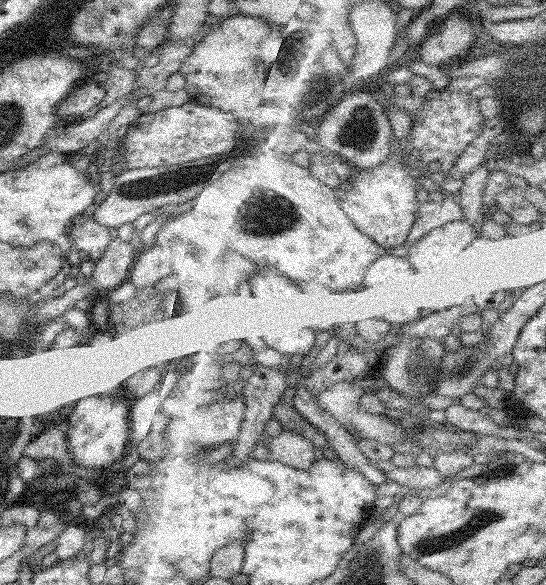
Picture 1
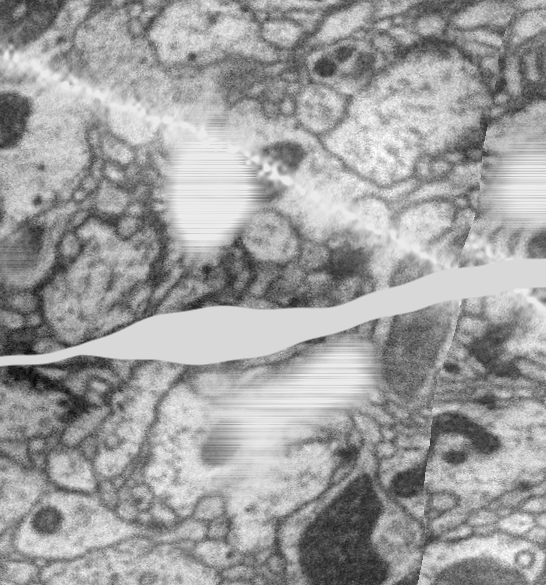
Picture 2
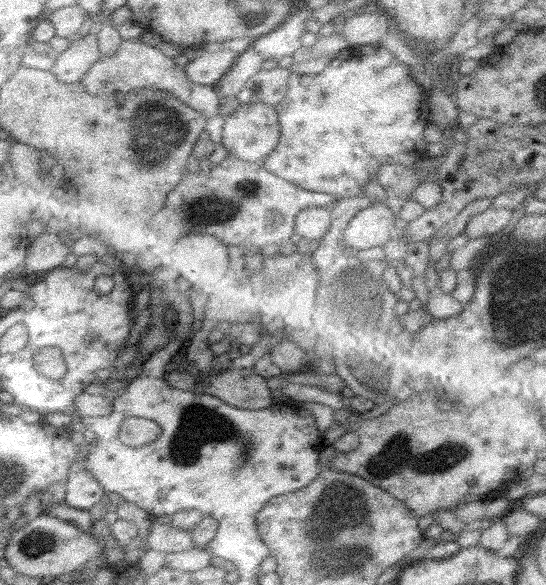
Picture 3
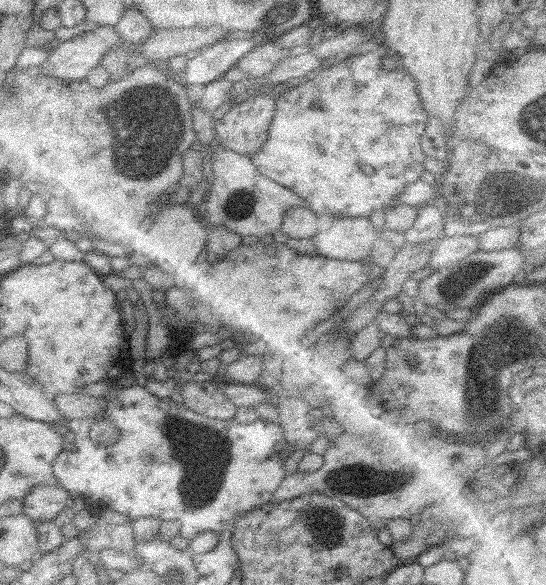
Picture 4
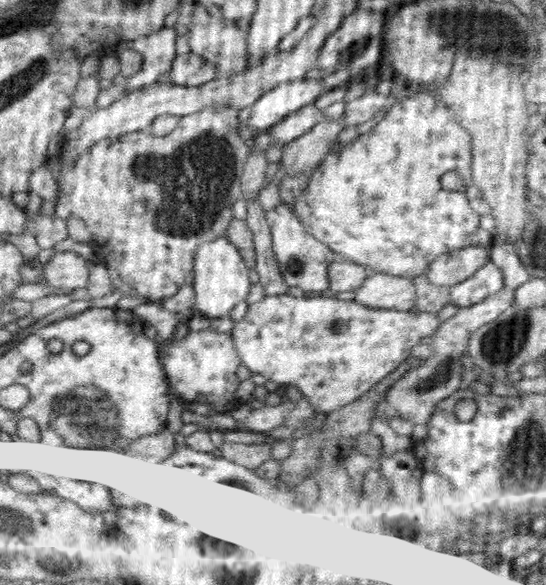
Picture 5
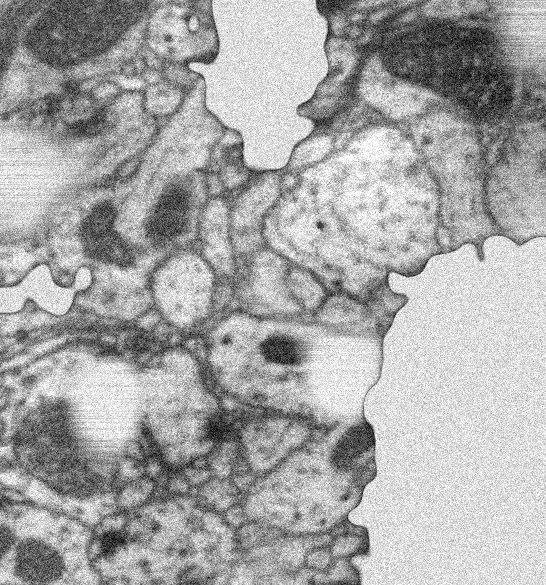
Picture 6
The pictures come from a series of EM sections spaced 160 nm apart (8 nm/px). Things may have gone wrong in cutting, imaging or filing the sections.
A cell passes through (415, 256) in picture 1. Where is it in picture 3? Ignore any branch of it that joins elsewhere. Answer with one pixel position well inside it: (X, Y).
(371, 228)

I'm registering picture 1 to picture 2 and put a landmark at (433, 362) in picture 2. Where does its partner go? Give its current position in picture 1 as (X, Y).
(438, 404)

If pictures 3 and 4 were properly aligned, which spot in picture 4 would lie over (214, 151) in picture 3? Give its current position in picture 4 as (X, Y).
(206, 153)

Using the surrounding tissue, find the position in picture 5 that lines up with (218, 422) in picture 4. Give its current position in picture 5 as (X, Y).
(255, 465)

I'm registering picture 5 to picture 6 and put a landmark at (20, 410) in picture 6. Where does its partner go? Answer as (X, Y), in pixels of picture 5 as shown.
(44, 375)

